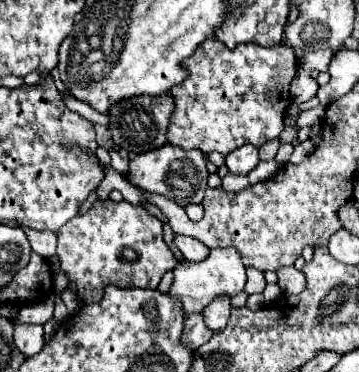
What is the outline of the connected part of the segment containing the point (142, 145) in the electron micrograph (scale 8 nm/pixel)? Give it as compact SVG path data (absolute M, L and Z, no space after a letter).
M169 92L159 96L133 96L129 100L121 100L107 112L109 116L107 130L111 132L111 140L117 148L133 154L143 154L167 144L167 128L171 114L173 114L173 96Z

